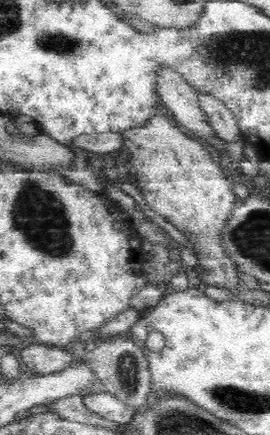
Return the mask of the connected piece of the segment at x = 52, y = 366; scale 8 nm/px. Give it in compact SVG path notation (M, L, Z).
M30 344L20 351L22 363L32 375L46 375L64 371L70 366L72 355L67 348L47 344Z

